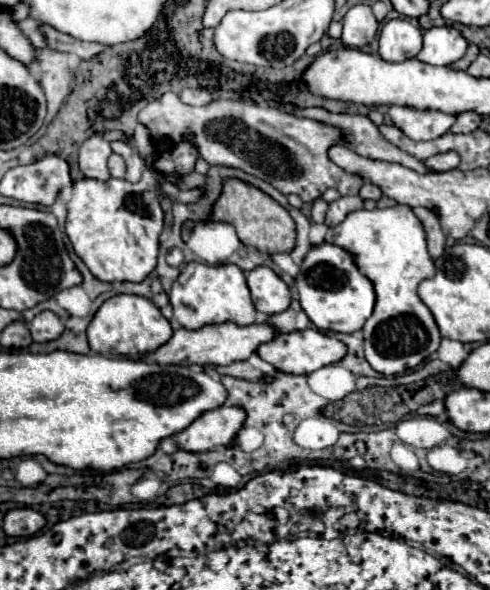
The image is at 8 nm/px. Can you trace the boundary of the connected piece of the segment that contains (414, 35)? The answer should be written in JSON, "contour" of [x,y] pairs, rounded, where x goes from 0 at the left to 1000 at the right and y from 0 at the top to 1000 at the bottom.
{"contour":[[[796,32],[776,53],[776,97],[829,103],[861,86],[861,49],[833,32]]]}

